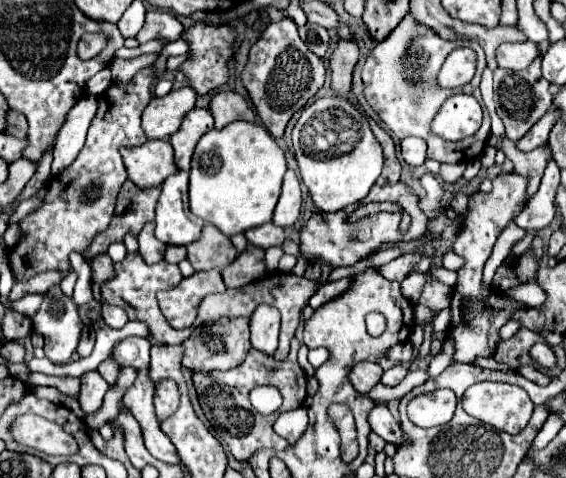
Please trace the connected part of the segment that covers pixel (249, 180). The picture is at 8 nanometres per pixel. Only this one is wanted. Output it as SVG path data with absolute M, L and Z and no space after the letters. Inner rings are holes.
M231 122L223 130L211 130L201 138L191 162L189 180L189 208L195 216L217 226L225 236L235 236L249 228L271 222L275 204L281 192L281 180L285 174L285 154L273 140L273 136L255 122Z

